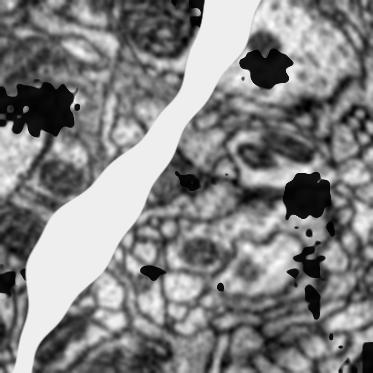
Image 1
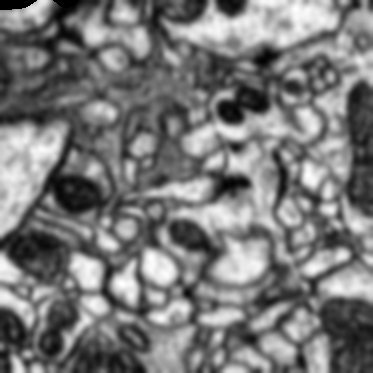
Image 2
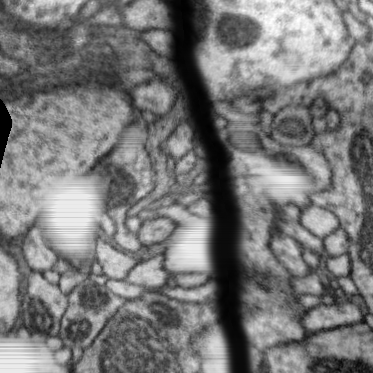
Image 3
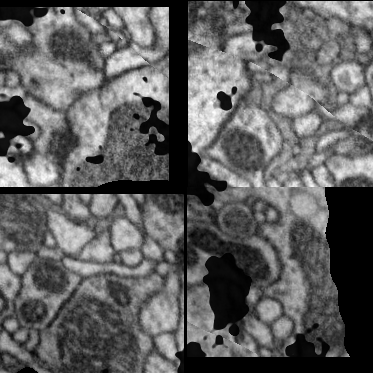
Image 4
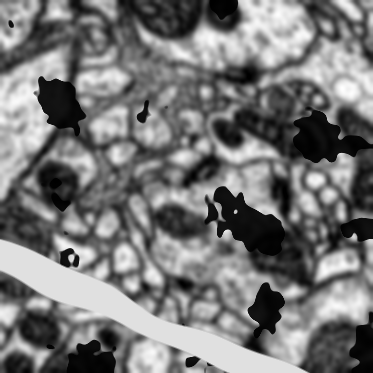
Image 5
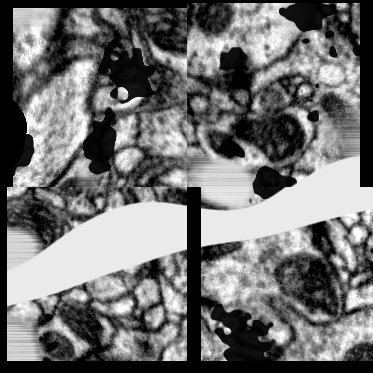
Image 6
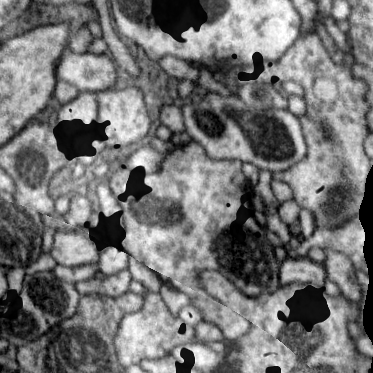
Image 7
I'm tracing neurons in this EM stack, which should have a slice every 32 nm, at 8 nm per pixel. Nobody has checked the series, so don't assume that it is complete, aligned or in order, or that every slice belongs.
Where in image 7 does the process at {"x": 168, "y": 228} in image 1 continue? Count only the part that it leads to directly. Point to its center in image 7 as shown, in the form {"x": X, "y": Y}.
{"x": 109, "y": 206}

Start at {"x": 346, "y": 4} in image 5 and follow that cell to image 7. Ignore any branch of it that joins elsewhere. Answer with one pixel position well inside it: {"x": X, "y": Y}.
{"x": 340, "y": 13}

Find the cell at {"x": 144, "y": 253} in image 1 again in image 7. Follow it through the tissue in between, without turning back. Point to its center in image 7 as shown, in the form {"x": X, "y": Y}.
{"x": 81, "y": 209}

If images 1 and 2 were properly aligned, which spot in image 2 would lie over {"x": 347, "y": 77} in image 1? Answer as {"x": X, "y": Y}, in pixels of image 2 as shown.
{"x": 319, "y": 28}

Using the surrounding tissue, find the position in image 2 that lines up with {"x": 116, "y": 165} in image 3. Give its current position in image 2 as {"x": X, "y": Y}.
{"x": 70, "y": 177}

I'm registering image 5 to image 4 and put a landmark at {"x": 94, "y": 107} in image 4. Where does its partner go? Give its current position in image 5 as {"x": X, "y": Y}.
{"x": 295, "y": 324}

